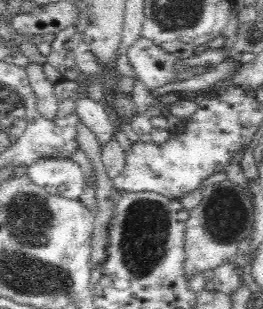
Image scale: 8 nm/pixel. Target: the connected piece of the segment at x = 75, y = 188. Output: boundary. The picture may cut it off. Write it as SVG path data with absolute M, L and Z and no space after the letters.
M42 158L27 167L27 177L51 196L79 200L85 192L85 177L73 160Z

